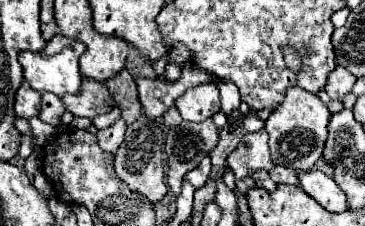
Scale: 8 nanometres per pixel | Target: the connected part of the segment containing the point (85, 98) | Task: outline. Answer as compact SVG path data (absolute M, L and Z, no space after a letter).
M89 78L83 80L79 94L65 94L61 102L65 110L69 110L73 116L85 116L85 118L105 114L113 108L113 98L107 92L105 84L93 82Z

